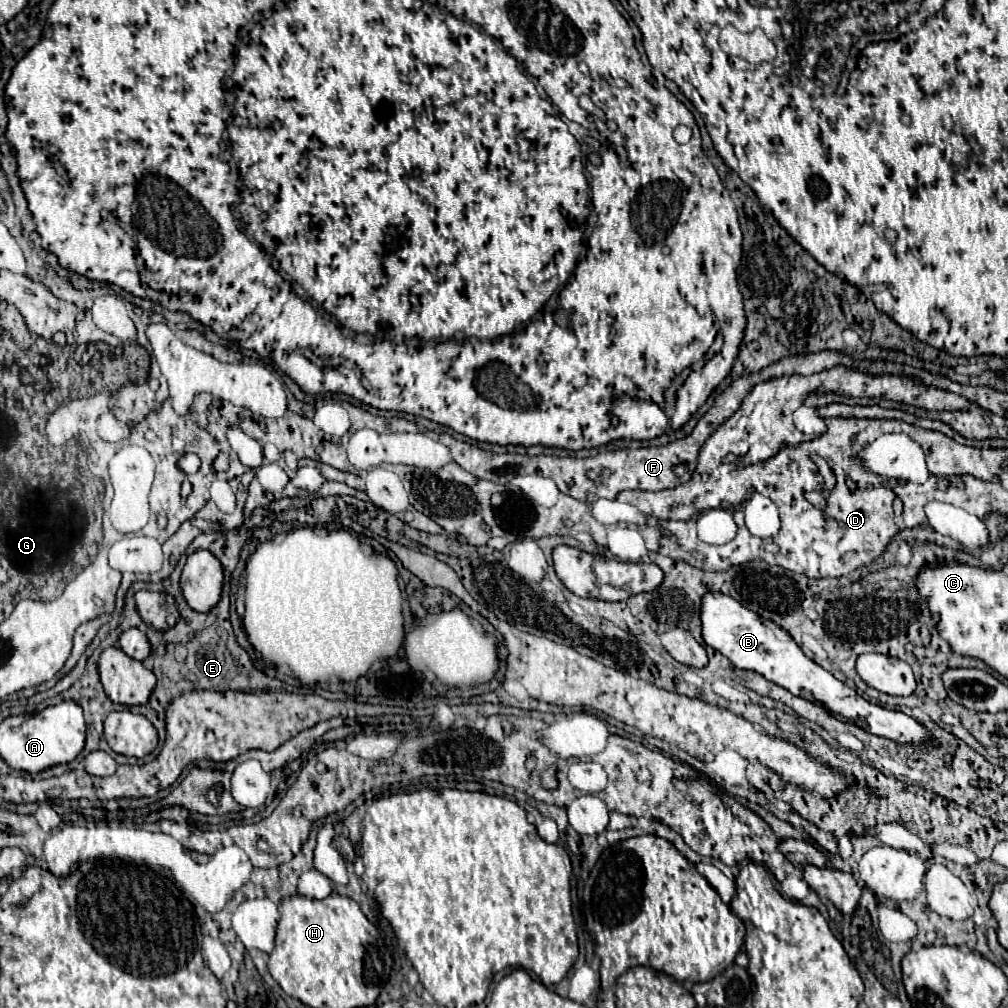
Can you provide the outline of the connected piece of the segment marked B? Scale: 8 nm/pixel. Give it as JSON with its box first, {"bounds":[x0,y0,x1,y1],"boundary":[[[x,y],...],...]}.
{"bounds":[700,593,932,743],"boundary":[[[704,593],[700,605],[700,619],[702,619],[702,639],[706,641],[706,645],[720,651],[738,669],[756,671],[768,681],[788,689],[792,695],[812,703],[820,703],[836,719],[864,727],[872,735],[880,735],[898,743],[932,743],[930,731],[922,727],[916,719],[900,711],[890,711],[880,705],[868,703],[854,689],[838,681],[834,675],[830,675],[826,669],[816,665],[812,659],[808,659],[802,653],[802,649],[796,645],[796,641],[782,627],[776,627],[776,631],[770,629],[768,625],[762,623],[762,619],[754,611],[748,611],[736,599],[724,593]]]}

